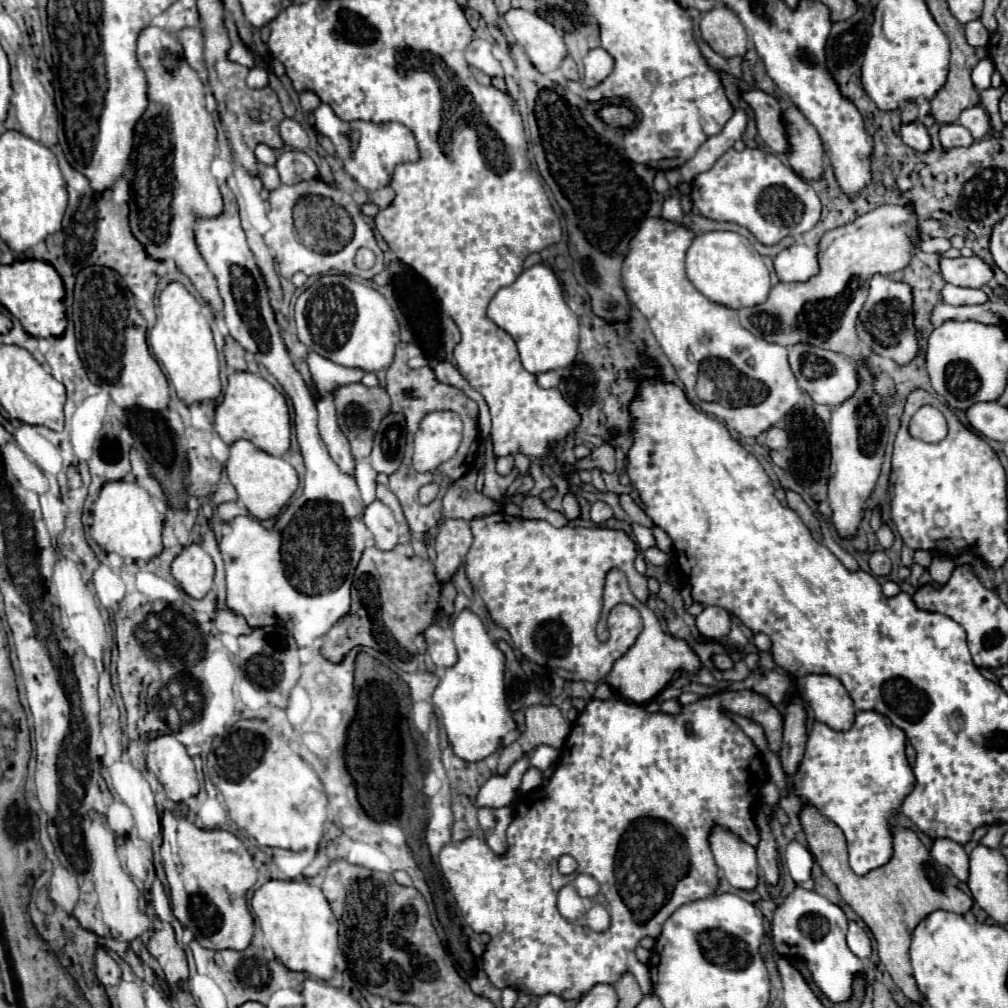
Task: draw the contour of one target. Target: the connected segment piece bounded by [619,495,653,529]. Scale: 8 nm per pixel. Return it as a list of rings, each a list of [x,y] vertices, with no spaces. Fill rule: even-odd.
[[[619,495],[619,503],[623,507],[623,511],[629,515],[629,519],[633,523],[639,523],[639,525],[645,525],[645,527],[653,527],[653,521],[643,513],[643,509],[629,497],[629,495]]]

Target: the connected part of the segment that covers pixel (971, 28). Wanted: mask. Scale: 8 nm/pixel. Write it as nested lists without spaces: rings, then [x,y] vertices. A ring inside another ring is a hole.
[[[969,21],[965,25],[965,37],[967,43],[973,47],[985,47],[989,41],[989,31],[979,21]]]

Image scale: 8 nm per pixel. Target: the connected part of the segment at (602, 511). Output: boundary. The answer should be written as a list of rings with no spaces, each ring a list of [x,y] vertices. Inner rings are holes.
[[[597,501],[597,503],[593,503],[591,505],[591,521],[595,523],[595,525],[603,525],[607,519],[611,519],[613,517],[613,511],[611,511],[611,507],[607,505],[607,503],[603,503],[603,501]]]

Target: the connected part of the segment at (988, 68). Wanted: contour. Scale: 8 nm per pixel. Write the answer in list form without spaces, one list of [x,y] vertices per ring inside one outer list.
[[[987,57],[987,59],[981,59],[979,63],[977,63],[977,67],[973,69],[973,75],[971,75],[971,79],[973,79],[973,85],[979,89],[979,91],[983,91],[983,89],[989,89],[991,87],[991,73],[995,71],[995,67],[993,67],[993,61]]]

